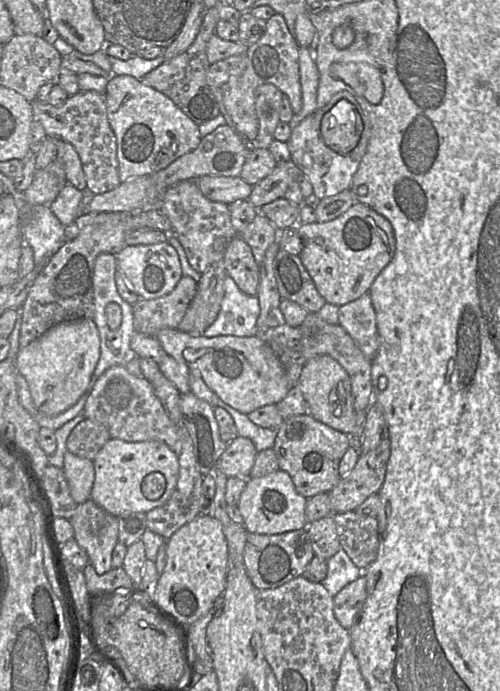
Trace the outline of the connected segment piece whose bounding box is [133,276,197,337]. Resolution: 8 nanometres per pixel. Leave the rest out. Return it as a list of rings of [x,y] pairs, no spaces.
[[[183,276],[169,294],[160,298],[139,299],[133,305],[135,331],[153,336],[163,329],[178,327],[197,290],[197,281]]]

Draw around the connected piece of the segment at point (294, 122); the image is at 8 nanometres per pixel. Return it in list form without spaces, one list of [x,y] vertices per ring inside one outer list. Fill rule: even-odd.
[[[300,48],[299,73],[302,91],[302,109],[299,113],[294,114],[289,122],[291,128],[297,126],[301,120],[317,109],[319,71],[315,63],[314,52],[311,48]]]

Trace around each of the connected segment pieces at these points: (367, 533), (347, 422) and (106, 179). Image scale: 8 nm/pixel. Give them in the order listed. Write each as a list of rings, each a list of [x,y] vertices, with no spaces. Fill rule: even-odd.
[[[357,511],[334,513],[342,549],[354,564],[365,571],[377,558],[379,550],[378,520]]]
[[[317,356],[305,362],[297,384],[308,404],[309,414],[316,420],[351,435],[356,428],[351,381],[345,369],[332,357]]]
[[[92,90],[69,96],[60,106],[37,99],[31,102],[34,120],[42,123],[48,137],[64,140],[77,151],[86,176],[87,187],[94,193],[108,192],[122,182],[119,177],[116,135],[109,123],[105,95]]]

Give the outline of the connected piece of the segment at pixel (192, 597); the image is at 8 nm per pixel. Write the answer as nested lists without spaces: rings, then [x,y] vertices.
[[[199,515],[165,540],[165,545],[166,564],[163,573],[159,576],[153,599],[178,620],[191,625],[213,607],[217,598],[223,595],[227,584],[228,544],[222,524],[213,516]]]

